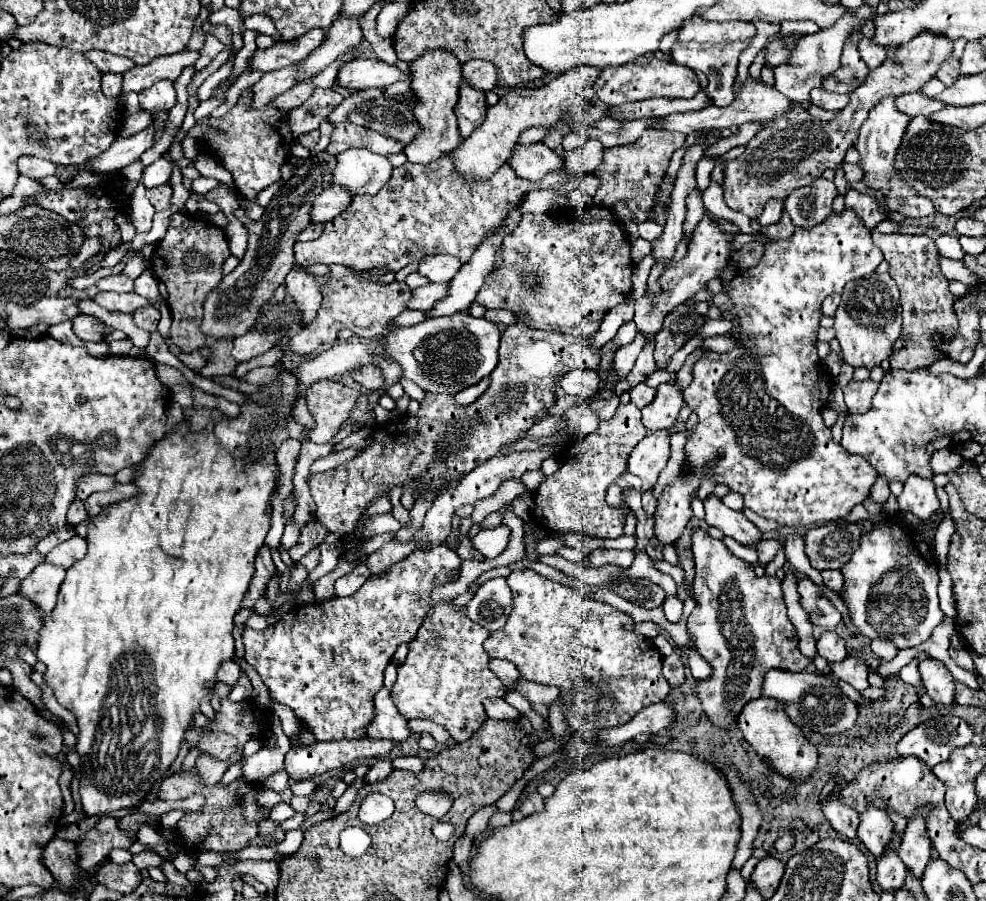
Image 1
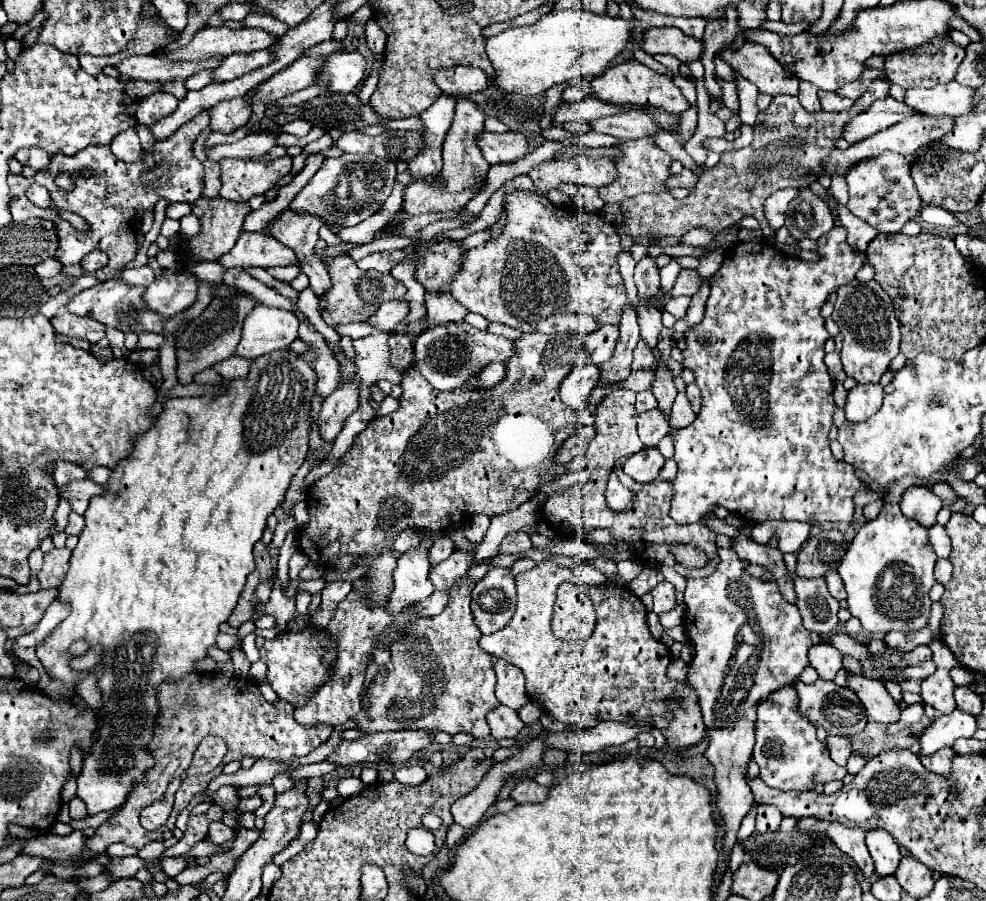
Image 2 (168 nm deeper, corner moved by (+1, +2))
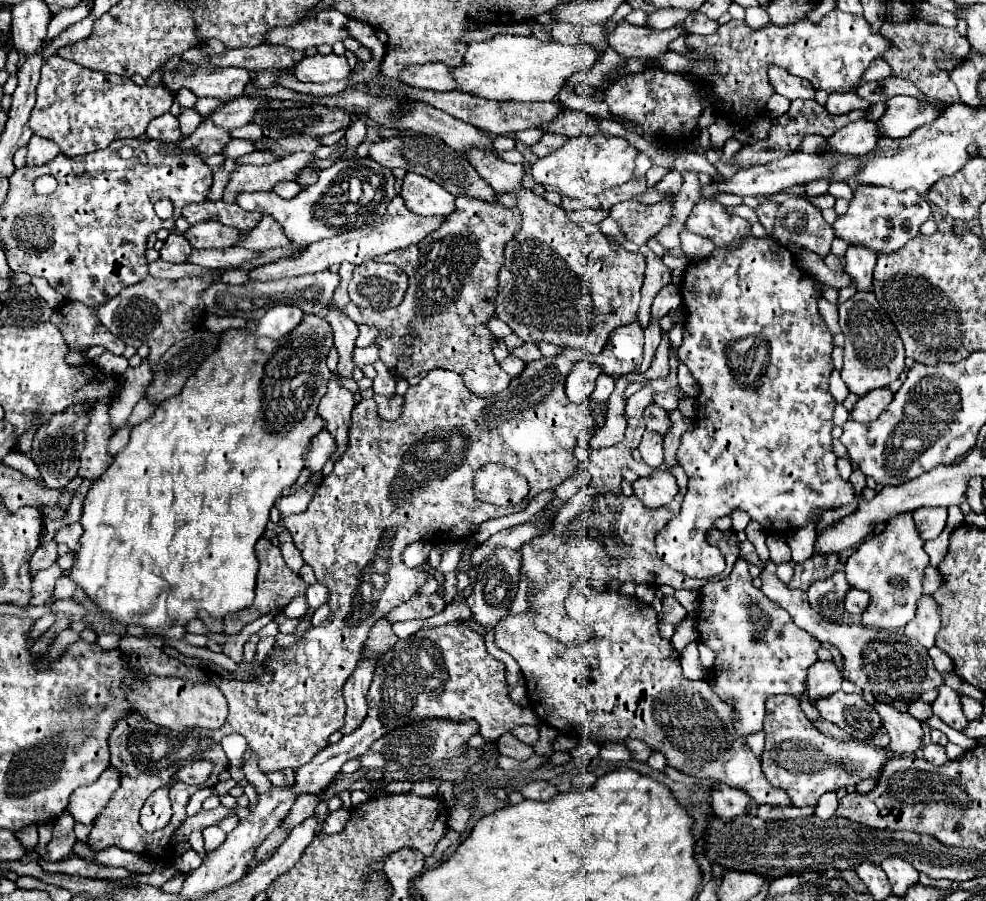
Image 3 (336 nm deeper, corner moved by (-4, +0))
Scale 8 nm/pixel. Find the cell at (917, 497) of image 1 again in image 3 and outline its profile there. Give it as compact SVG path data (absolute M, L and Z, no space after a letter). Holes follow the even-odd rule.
M918 508L914 510L914 522L922 540L938 538L946 526L946 508Z

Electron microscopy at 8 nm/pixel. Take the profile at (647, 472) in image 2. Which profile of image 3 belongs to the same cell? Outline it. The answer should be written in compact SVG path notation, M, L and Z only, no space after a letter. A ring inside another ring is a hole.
M658 468L652 476L636 480L632 486L638 500L642 500L642 504L650 510L668 506L670 500L678 494L676 478L666 468Z

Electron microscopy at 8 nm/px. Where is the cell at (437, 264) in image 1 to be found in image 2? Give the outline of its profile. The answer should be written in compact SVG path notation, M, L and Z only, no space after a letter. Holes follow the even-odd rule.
M517 190L517 192L509 194L505 198L505 208L507 208L507 226L505 226L503 234L497 240L489 240L489 242L473 248L473 250L469 250L461 256L461 268L451 280L451 296L457 302L461 302L467 310L485 316L489 322L501 322L501 324L507 324L507 326L517 328L521 332L589 334L589 332L593 332L593 330L597 330L605 324L617 326L619 320L621 320L623 304L625 304L625 284L623 284L623 278L621 278L621 272L619 272L619 262L617 262L617 256L619 256L619 250L621 250L617 228L611 222L607 222L599 212L587 212L587 210L575 206L575 204L555 206L545 196L535 196L535 194L529 194L529 192L523 192L523 190Z

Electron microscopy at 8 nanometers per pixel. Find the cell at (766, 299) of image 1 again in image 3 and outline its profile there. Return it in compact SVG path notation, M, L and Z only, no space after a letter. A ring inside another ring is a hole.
M700 200L690 212L690 216L686 220L686 228L694 234L710 238L716 244L716 248L706 260L690 264L684 270L684 276L680 280L680 296L684 298L684 306L686 306L690 316L686 314L684 342L682 342L678 354L680 354L680 362L694 376L694 380L700 388L700 394L696 398L698 400L698 404L696 404L696 428L682 436L682 442L680 442L680 448L678 448L678 464L684 468L684 472L688 476L688 492L684 496L680 514L676 518L672 518L656 534L656 552L658 552L658 558L664 560L670 568L674 568L674 570L678 570L678 572L682 572L690 578L710 578L710 576L718 576L724 570L722 552L706 542L706 532L714 526L716 518L728 516L728 514L732 514L732 510L740 508L740 510L746 510L750 514L750 518L756 520L758 524L762 524L762 528L766 528L766 530L790 532L794 528L804 526L810 512L814 512L816 508L830 510L830 508L840 508L840 506L848 504L854 498L854 490L852 490L852 484L844 482L840 478L838 470L836 470L836 458L838 456L834 454L832 436L830 436L832 426L834 426L832 424L832 414L834 414L836 404L834 404L832 394L828 392L830 372L834 370L832 368L832 358L830 358L830 352L834 348L834 342L832 342L834 336L828 332L824 320L818 314L818 292L814 290L814 280L808 274L798 270L798 266L790 260L790 252L784 246L770 248L768 236L766 238L754 238L750 234L750 222L736 216L736 214L726 212L726 208L716 200ZM736 240L740 240L742 244L738 248L732 248L732 242L736 242Z

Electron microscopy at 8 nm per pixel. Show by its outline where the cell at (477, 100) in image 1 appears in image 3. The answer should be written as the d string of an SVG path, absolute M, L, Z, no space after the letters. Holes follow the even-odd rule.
M458 196L456 198L456 212L448 216L446 224L442 224L438 230L430 232L426 240L420 240L418 244L410 248L402 248L398 252L388 252L386 256L374 258L378 262L390 262L396 264L400 270L406 272L410 284L406 290L406 296L400 306L388 308L388 310L370 310L370 308L358 308L348 298L348 282L354 272L354 264L342 262L338 274L342 278L338 290L334 292L332 304L338 308L338 312L350 316L356 324L368 324L378 328L378 336L374 338L374 344L380 346L380 360L388 366L392 376L396 378L410 378L418 376L422 370L430 372L436 368L452 370L464 378L464 384L470 392L476 396L488 398L510 384L510 376L498 366L492 354L492 332L488 330L488 320L494 318L494 292L498 290L498 268L502 268L502 252L506 244L514 238L514 232L518 232L518 224L522 224L522 214L518 208L504 208L502 204L488 204L478 198Z

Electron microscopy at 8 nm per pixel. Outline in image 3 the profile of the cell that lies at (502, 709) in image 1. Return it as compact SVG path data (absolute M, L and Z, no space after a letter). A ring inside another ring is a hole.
M510 732L500 736L500 740L496 744L498 744L498 752L502 756L510 756L514 760L528 760L530 756L534 756L534 748L520 742L520 740L516 740Z

